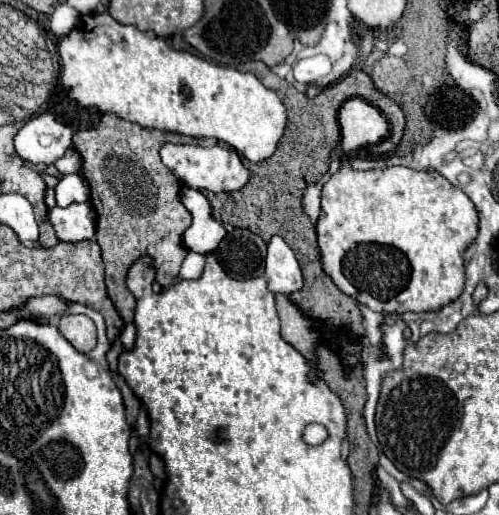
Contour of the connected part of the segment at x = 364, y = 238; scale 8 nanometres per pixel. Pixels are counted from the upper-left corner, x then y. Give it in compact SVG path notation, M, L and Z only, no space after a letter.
M343 159L341 169L325 183L323 195L321 195L321 215L317 219L317 243L319 243L319 255L323 271L333 279L333 283L349 297L357 299L361 305L367 305L371 311L383 313L383 315L403 315L407 311L437 311L443 305L451 303L459 297L465 283L465 249L477 235L477 211L471 203L471 199L455 185L451 185L445 177L441 177L437 171L415 171L409 167L387 167L387 169L375 169L375 171L355 171L351 169L349 161Z

